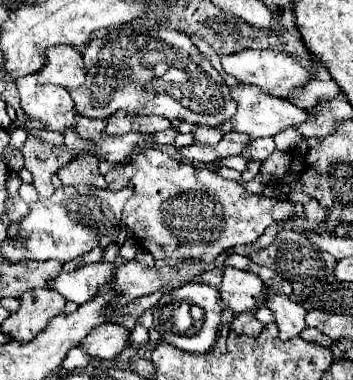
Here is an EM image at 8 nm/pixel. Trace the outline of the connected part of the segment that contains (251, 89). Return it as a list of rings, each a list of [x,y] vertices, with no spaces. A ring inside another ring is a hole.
[[[239,85],[239,87],[231,89],[231,93],[233,93],[233,99],[237,101],[237,113],[231,119],[233,125],[235,125],[235,131],[247,133],[253,139],[275,137],[277,133],[281,133],[289,127],[297,127],[297,125],[317,117],[317,111],[301,109],[301,107],[293,105],[291,101],[287,101],[283,97],[275,97],[275,95],[265,93],[263,89],[257,89],[255,85]]]

